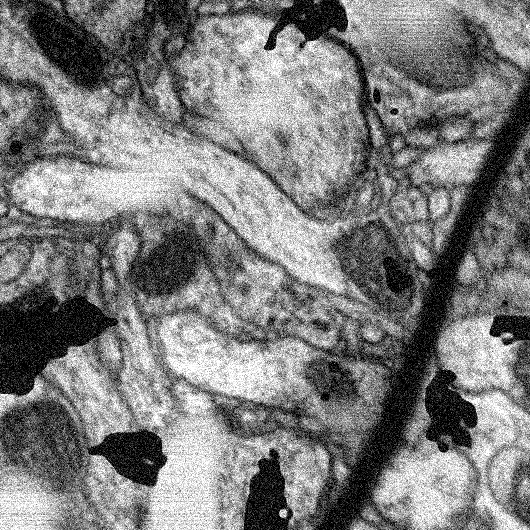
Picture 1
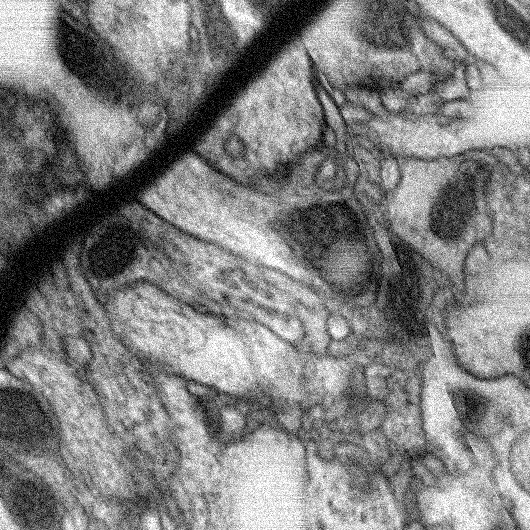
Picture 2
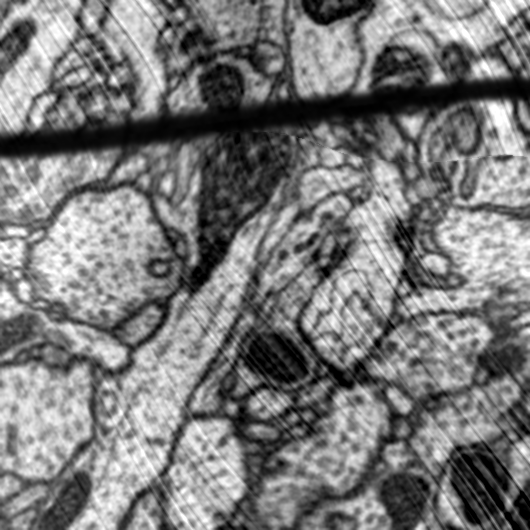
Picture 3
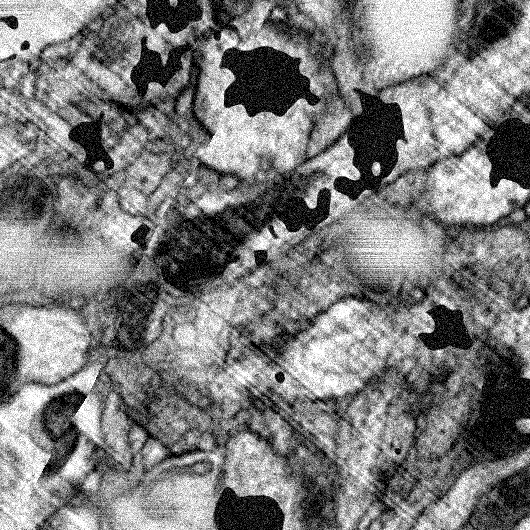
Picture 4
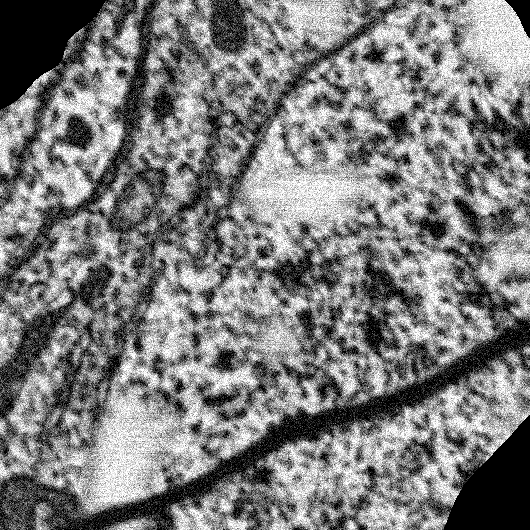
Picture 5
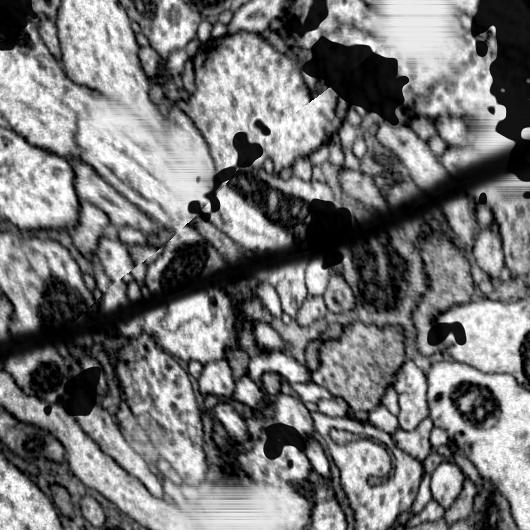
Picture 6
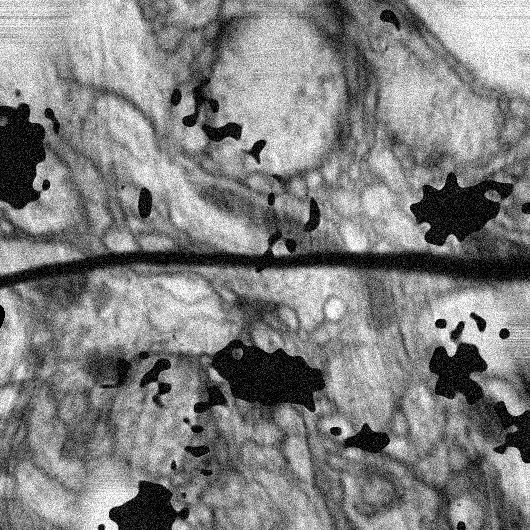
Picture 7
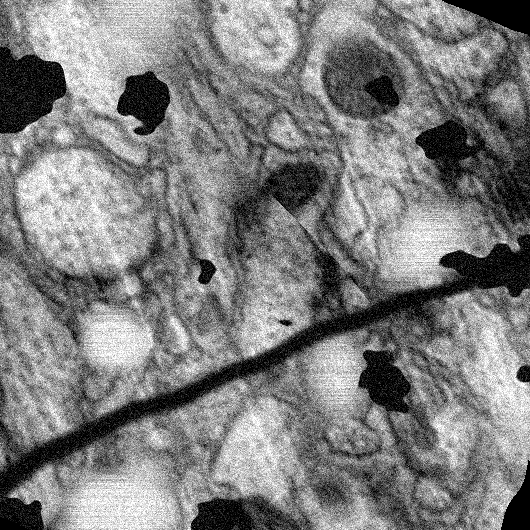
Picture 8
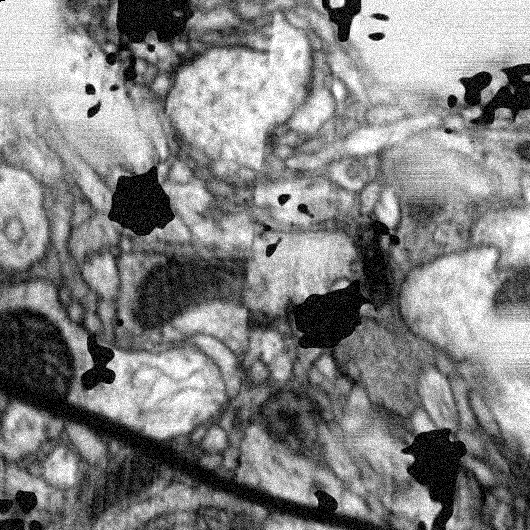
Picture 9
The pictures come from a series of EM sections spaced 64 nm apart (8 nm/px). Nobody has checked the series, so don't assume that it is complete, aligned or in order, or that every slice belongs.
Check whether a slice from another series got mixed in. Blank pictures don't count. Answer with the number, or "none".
5

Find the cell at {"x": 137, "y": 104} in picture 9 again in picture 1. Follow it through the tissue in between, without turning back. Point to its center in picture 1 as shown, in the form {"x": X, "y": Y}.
{"x": 213, "y": 132}

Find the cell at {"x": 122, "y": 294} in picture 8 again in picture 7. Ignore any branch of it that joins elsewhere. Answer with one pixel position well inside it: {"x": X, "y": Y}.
{"x": 333, "y": 170}

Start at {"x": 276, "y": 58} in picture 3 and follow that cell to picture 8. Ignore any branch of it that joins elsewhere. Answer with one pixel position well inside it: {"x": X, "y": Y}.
{"x": 156, "y": 437}

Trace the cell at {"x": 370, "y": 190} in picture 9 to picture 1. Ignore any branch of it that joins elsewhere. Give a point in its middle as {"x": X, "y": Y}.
{"x": 439, "y": 200}

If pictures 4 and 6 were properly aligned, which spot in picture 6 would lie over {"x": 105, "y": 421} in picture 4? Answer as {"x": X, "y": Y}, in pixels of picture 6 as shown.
{"x": 420, "y": 384}

